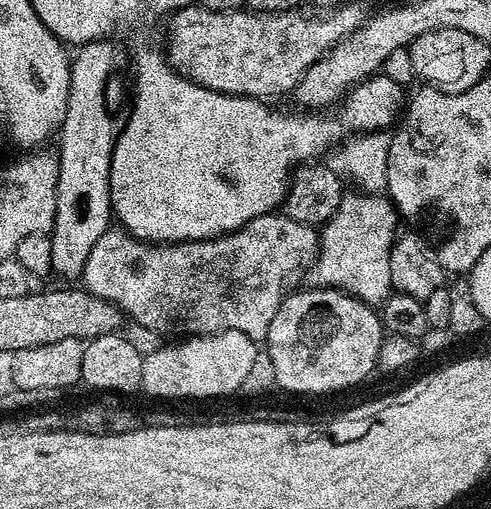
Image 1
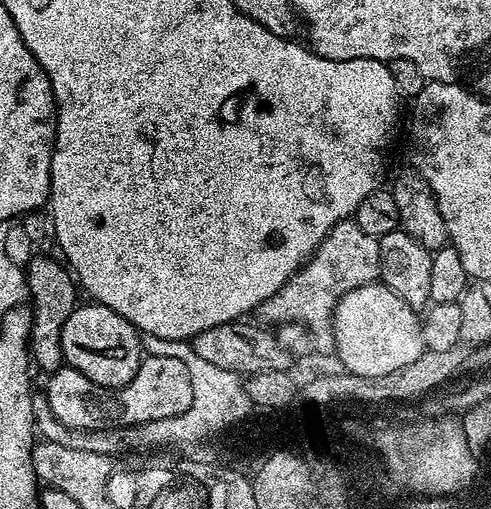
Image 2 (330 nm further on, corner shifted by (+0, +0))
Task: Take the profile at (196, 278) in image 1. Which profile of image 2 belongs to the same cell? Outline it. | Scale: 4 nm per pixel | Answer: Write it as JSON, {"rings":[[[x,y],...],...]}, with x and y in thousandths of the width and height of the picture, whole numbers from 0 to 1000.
{"rings":[[[723,430],[692,432],[672,450],[664,470],[644,485],[617,525],[597,534],[591,548],[536,597],[536,627],[623,629],[650,654],[658,654],[686,593],[729,562],[768,556],[772,538],[772,470],[745,460],[725,442]]]}

